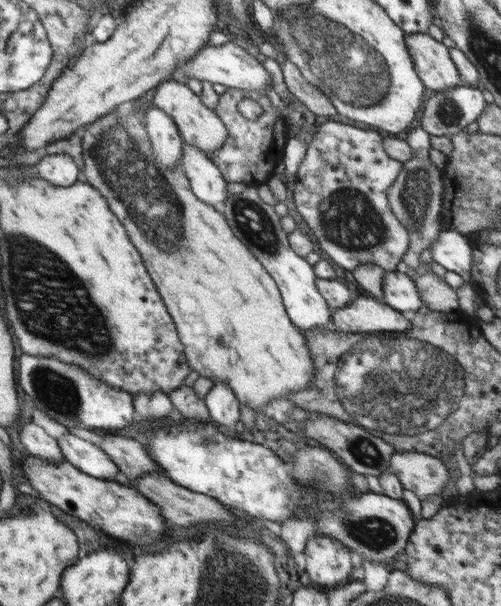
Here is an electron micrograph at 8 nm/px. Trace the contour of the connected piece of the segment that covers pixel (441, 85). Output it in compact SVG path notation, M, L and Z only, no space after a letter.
M429 33L406 34L406 45L417 67L419 78L432 92L462 86L455 63L448 48Z

